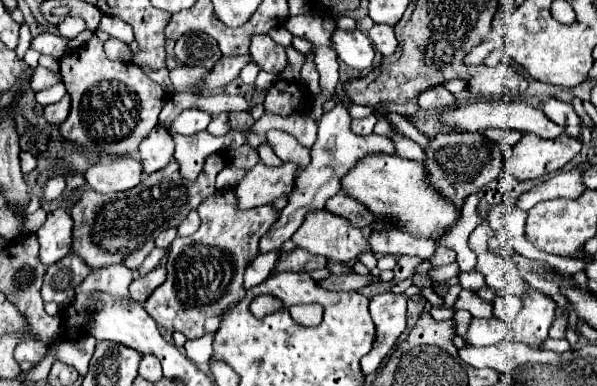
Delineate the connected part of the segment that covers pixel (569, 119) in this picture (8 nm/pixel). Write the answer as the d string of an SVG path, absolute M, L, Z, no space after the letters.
M548 97L542 103L542 111L546 113L546 117L550 117L554 123L564 127L566 135L572 137L580 137L580 117L576 115L574 107L570 103L564 103L556 97Z

